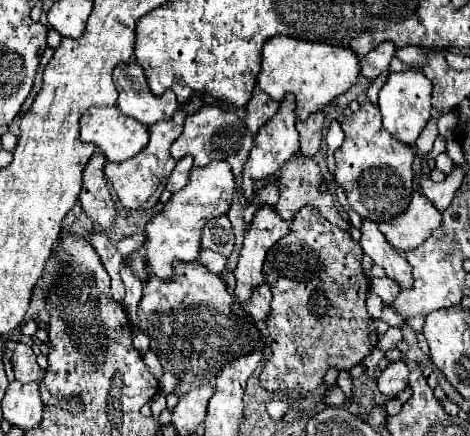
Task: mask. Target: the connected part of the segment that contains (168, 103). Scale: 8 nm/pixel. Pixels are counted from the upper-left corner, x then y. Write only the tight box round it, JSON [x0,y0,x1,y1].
[114,61,176,125]

